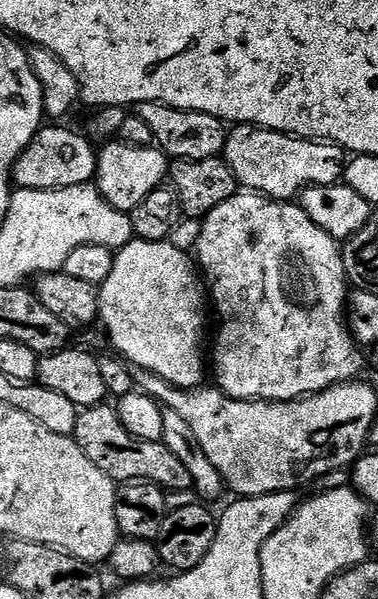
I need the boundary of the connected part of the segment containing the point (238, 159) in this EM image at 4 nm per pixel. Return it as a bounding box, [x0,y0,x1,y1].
[226,125,348,202]

